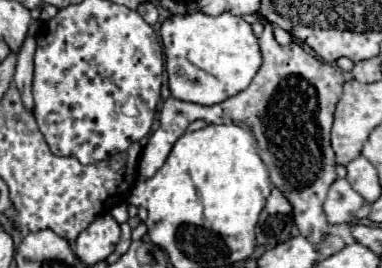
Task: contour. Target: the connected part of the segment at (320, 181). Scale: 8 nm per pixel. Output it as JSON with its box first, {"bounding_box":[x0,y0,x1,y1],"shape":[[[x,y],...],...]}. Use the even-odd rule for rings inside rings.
{"bounding_box":[137,22,345,244],"shape":[[[271,22],[265,24],[263,34],[259,36],[259,46],[263,64],[247,90],[213,106],[191,104],[177,98],[167,98],[163,102],[159,112],[161,124],[141,152],[137,178],[149,180],[165,164],[173,144],[187,132],[191,122],[205,120],[211,124],[245,124],[259,142],[261,158],[269,168],[273,186],[289,198],[299,232],[313,244],[319,244],[327,236],[329,228],[323,202],[335,180],[335,154],[331,150],[329,130],[345,78],[341,70],[315,58],[311,52],[303,50],[301,44],[291,42],[281,46],[273,36]]]}

